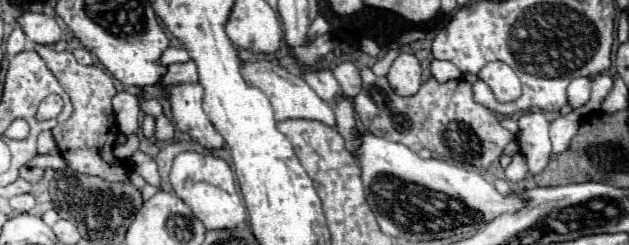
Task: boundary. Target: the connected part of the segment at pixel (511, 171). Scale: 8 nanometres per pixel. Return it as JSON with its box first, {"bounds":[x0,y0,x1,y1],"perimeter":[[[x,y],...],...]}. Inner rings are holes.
{"bounds":[505,154,525,182],"perimeter":[[[515,154],[511,164],[505,168],[505,178],[509,182],[519,182],[525,178],[525,160],[521,154]]]}

